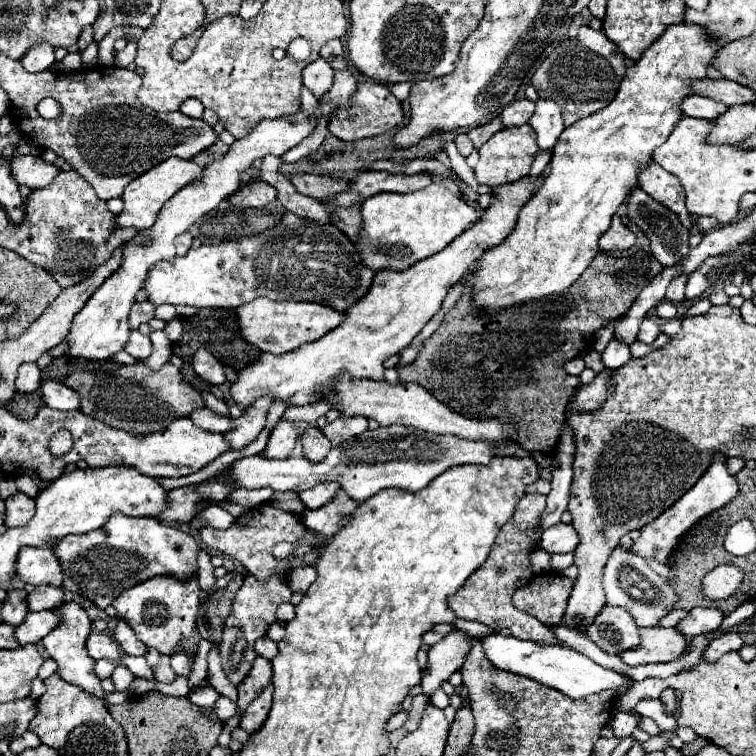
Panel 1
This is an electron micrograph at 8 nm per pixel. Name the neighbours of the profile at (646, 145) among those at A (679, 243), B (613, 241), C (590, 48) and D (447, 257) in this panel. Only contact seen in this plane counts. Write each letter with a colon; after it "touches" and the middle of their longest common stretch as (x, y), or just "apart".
A: touches (631, 189)
B: touches (604, 232)
C: touches (605, 105)
D: touches (512, 228)

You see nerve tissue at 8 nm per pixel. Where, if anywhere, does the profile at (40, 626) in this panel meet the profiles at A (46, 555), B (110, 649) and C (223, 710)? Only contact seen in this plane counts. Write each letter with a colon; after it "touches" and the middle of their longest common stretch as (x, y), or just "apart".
A: apart
B: apart
C: apart

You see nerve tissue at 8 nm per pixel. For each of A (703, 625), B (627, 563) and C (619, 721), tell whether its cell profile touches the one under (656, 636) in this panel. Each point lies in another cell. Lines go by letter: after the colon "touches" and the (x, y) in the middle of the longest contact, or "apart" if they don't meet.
A: touches (680, 632)
B: touches (646, 626)
C: apart

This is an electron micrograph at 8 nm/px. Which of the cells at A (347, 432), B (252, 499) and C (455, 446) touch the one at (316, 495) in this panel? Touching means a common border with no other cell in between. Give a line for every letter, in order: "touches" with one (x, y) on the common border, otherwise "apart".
A: apart
B: apart
C: touches (319, 484)

